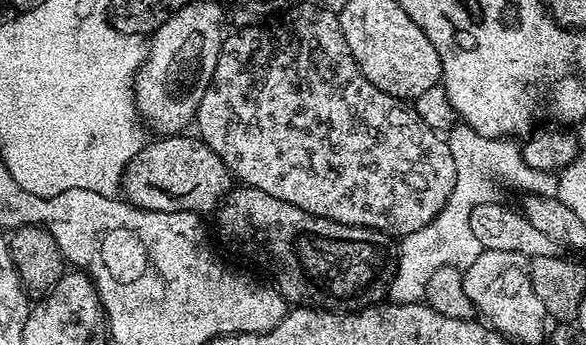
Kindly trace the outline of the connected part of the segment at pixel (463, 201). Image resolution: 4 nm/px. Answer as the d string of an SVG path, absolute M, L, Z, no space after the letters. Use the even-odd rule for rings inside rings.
M458 125L449 132L448 142L450 145L450 152L454 158L456 165L456 185L452 189L452 197L448 197L446 203L456 203L456 211L448 211L443 213L441 211L431 223L424 225L419 231L414 231L410 234L412 237L422 239L426 245L418 245L418 269L428 269L428 265L436 265L436 263L428 263L434 255L438 255L438 264L440 259L452 259L452 261L464 261L464 268L472 265L472 261L476 261L477 253L474 252L476 247L476 237L472 237L472 229L470 228L470 218L472 211L468 211L466 216L466 207L468 209L476 209L476 205L484 205L491 202L495 198L494 195L498 191L498 186L503 183L506 187L515 187L516 190L522 191L526 195L543 195L544 197L555 197L558 193L558 180L551 177L549 174L532 169L522 159L522 148L517 142L511 141L509 138L503 137L501 139L489 139L480 133L476 133L471 127L465 125ZM456 235L456 251L438 245L432 247L430 239L444 239ZM472 238L472 241L470 239ZM456 253L456 259L454 259ZM424 255L428 257L428 261L424 261Z

